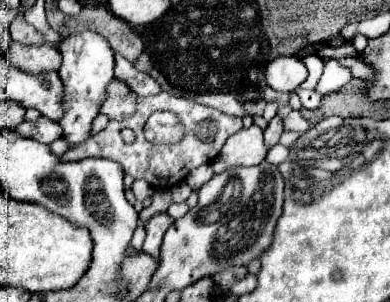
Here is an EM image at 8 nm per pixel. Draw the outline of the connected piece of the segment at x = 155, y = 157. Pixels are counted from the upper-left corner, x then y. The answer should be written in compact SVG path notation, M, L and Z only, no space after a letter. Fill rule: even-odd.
M166 91L158 93L158 95L148 95L148 97L138 97L136 101L136 113L122 119L122 121L110 121L106 129L102 129L100 133L92 135L90 141L84 141L82 145L68 149L60 159L64 163L68 161L82 161L86 157L108 157L110 161L116 161L122 165L124 175L130 175L132 179L144 179L148 181L154 189L170 189L172 185L180 183L186 179L186 175L196 169L198 165L204 163L212 163L222 145L226 143L226 139L242 129L242 117L232 117L232 115L224 115L212 107L194 103L190 99L182 99L182 97L174 97ZM154 111L170 111L176 113L180 117L180 123L184 125L186 135L178 141L178 143L168 143L168 145L158 145L158 143L150 143L144 137L144 123L146 119L154 113ZM130 127L136 133L136 141L132 145L126 145L120 137L120 129Z

